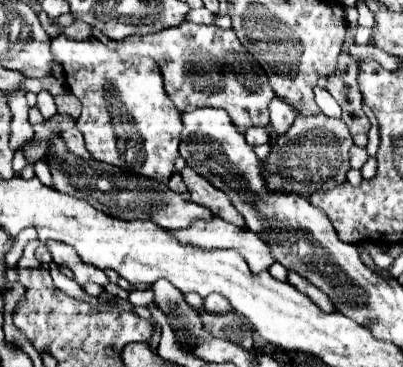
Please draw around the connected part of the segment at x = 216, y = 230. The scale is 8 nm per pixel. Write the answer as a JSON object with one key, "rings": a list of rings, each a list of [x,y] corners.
{"rings":[[[218,216],[210,222],[200,220],[186,230],[178,230],[176,236],[182,238],[182,242],[194,242],[194,246],[202,246],[204,250],[234,248],[246,258],[254,274],[268,270],[276,262],[270,244],[260,238],[260,234],[252,232],[250,228],[240,228],[230,222],[224,222]]]}

